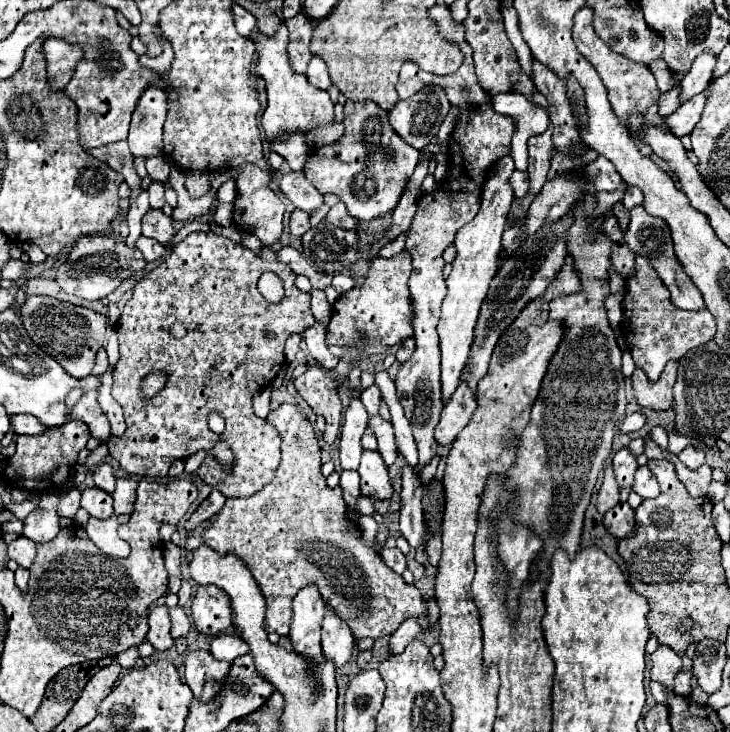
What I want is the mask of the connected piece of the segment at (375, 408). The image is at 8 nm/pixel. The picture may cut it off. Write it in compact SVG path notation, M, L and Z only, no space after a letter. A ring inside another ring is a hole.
M373 384L363 392L363 406L367 408L369 416L375 416L379 414L379 402L381 402L381 396L379 396L379 388L376 384Z

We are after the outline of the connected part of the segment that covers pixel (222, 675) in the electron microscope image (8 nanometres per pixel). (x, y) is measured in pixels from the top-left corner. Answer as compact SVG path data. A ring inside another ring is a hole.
M193 650L185 656L185 684L201 702L211 702L221 692L231 662L219 662L207 650Z

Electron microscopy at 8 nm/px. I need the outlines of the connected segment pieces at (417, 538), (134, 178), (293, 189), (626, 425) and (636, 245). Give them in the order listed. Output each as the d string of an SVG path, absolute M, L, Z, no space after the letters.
M403 466L403 488L401 488L401 510L399 510L399 528L407 538L409 546L417 550L423 546L423 510L421 510L421 482L417 480L415 470Z
M121 140L121 142L113 142L113 144L107 144L107 146L99 146L99 148L91 148L87 150L93 158L109 164L115 172L119 172L125 182L129 184L131 188L131 200L135 200L139 196L139 184L141 184L141 178L137 176L135 168L133 168L133 156L129 152L129 146L127 146L127 140Z
M291 170L283 174L283 178L279 180L279 190L293 202L295 208L301 208L309 214L323 204L323 194L315 186L311 186L311 182L307 182L303 170Z
M635 412L635 414L627 414L625 420L619 424L619 430L625 434L625 432L635 432L635 430L641 430L645 424L645 414L641 412Z
M635 206L631 210L631 222L629 222L629 228L625 232L625 244L635 252L635 254L641 254L641 256L647 256L653 264L653 268L659 272L659 278L665 282L667 290L671 292L671 302L677 306L677 308L683 308L683 310L699 310L703 308L703 296L701 292L695 288L695 284L691 282L691 278L683 272L683 266L679 264L677 256L673 254L673 242L671 242L671 230L669 226L661 220L661 218L655 218L651 214L647 214L643 210L643 206Z

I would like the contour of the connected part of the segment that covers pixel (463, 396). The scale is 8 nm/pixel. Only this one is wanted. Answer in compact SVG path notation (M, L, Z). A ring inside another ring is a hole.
M461 382L457 392L453 394L453 398L447 402L447 406L441 412L441 420L435 428L435 440L441 446L451 444L457 438L457 434L469 424L475 408L477 408L477 402L473 392L469 390L465 382Z

